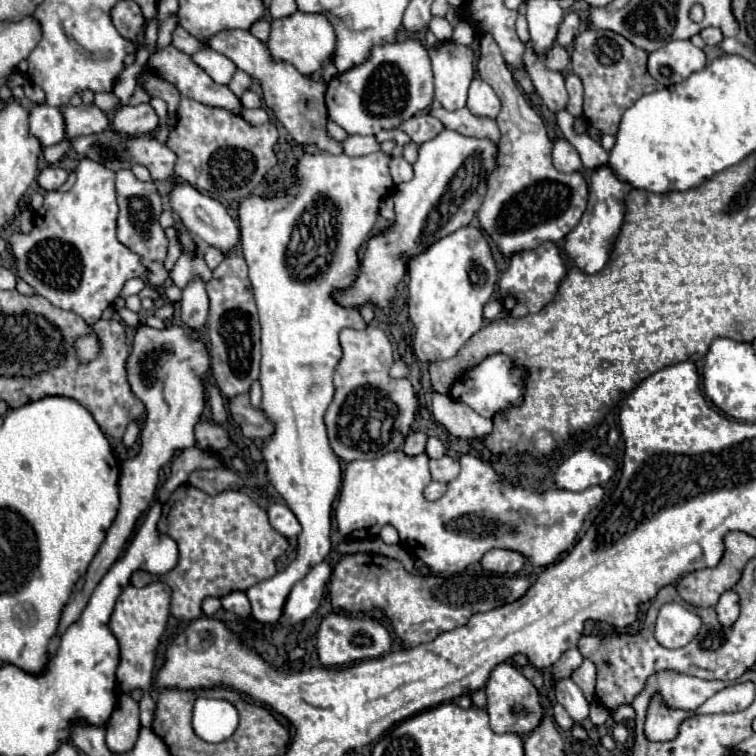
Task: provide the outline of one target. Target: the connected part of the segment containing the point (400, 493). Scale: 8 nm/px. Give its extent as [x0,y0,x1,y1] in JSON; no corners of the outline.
[336,450,604,576]

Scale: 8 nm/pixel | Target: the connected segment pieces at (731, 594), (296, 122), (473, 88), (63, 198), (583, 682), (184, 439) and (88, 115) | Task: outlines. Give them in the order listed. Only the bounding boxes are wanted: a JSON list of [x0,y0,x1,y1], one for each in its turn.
[[716,590,740,626],[208,30,340,154],[466,78,502,120],[10,158,146,324],[572,660,596,702],[56,326,210,638],[62,102,110,138]]

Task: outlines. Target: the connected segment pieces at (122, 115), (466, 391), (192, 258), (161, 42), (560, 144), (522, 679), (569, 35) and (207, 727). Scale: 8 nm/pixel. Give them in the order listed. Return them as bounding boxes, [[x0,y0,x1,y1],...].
[[112,104,158,136],[452,354,524,418],[170,248,212,290],[158,14,178,46],[552,140,582,172],[486,664,544,734],[556,12,580,48],[194,698,239,742]]

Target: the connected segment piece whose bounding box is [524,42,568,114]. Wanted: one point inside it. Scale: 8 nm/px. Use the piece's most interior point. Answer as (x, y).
(550, 85)

